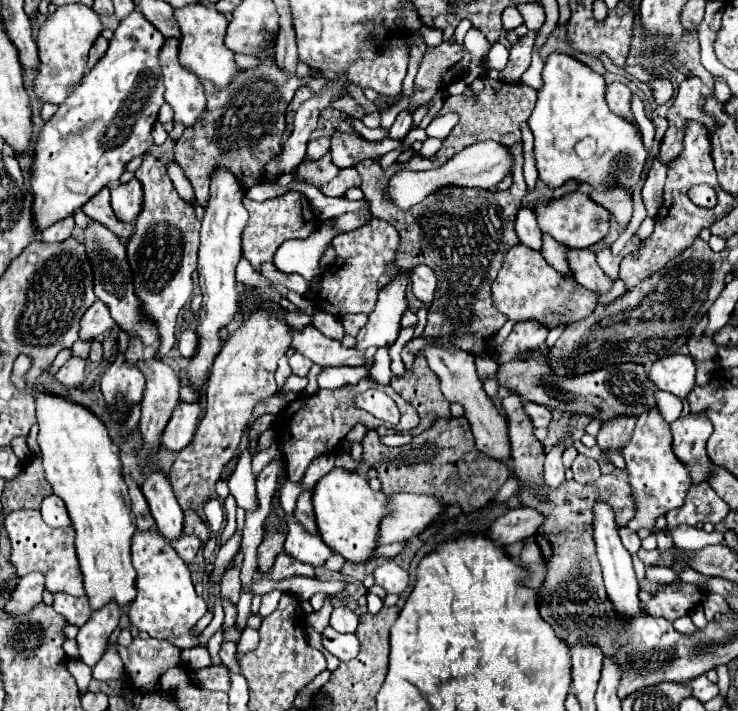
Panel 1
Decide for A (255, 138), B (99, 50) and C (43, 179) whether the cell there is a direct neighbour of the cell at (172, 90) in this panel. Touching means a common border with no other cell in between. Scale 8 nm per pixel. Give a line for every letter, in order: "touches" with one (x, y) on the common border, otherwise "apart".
A: touches (205, 106)
B: apart
C: touches (161, 69)

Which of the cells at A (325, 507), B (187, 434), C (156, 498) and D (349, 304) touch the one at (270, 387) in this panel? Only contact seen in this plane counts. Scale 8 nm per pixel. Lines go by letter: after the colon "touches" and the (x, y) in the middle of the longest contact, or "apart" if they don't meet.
A: apart
B: touches (197, 427)
C: touches (174, 493)
D: apart

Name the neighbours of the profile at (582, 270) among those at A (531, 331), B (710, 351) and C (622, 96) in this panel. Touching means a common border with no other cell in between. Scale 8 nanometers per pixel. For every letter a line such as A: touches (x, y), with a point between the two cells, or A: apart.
A: apart
B: apart
C: apart

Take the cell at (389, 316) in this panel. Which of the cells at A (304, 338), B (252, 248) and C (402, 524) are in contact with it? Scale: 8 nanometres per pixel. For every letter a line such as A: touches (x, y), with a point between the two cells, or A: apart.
A: touches (357, 350)
B: apart
C: apart

